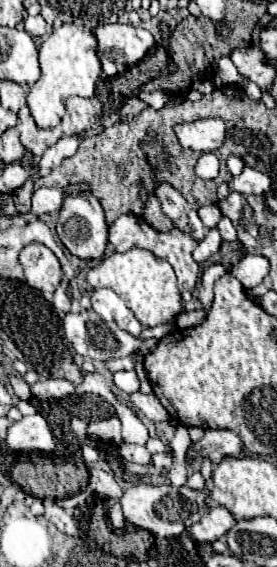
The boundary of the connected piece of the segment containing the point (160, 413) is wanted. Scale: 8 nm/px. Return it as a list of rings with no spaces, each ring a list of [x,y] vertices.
[[[133,392],[133,394],[129,394],[129,402],[131,402],[131,406],[137,410],[137,412],[141,412],[143,416],[147,416],[151,422],[155,422],[155,424],[159,424],[159,422],[167,422],[169,420],[169,414],[167,414],[167,410],[159,404],[159,400],[157,400],[157,396],[155,394],[141,394],[141,392]]]

